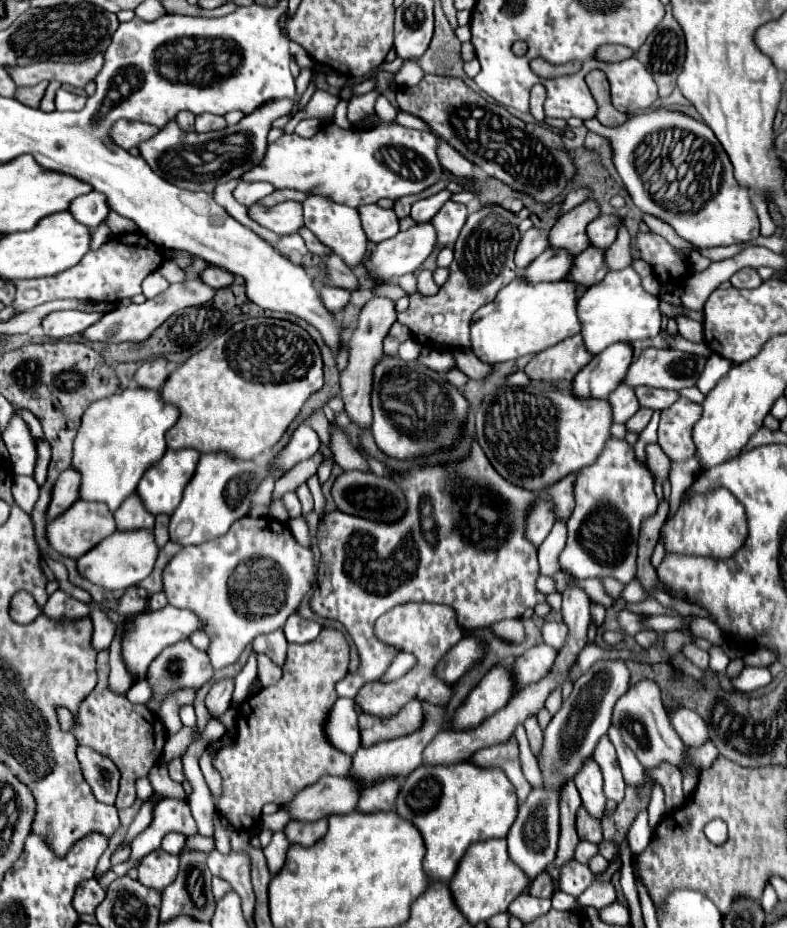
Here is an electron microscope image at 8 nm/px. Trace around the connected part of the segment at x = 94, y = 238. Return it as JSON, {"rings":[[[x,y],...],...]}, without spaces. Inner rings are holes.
{"rings":[[[103,222],[93,232],[91,234],[90,250],[99,249],[112,236],[110,229]]]}

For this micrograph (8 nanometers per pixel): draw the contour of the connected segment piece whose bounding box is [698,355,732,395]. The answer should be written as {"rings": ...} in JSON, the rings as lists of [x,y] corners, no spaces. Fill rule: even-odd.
{"rings":[[[710,355],[708,363],[706,363],[706,369],[704,369],[702,377],[698,379],[698,389],[700,389],[704,395],[708,395],[708,393],[714,389],[714,385],[718,383],[718,379],[728,373],[730,365],[732,365],[730,361],[722,359],[722,357],[718,357],[718,355]]]}

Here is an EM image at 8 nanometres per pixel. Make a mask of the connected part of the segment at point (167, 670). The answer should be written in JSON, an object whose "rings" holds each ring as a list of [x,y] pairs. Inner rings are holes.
{"rings":[[[190,641],[172,645],[150,663],[148,683],[152,685],[156,697],[148,703],[148,707],[156,713],[166,693],[186,687],[202,687],[212,679],[212,675],[214,669],[210,669],[210,659],[204,651],[196,649]]]}

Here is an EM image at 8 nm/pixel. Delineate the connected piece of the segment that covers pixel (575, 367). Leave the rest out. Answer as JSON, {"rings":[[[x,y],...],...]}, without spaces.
{"rings":[[[568,337],[558,345],[536,353],[524,371],[530,375],[534,383],[540,381],[558,381],[556,389],[566,389],[574,375],[590,361],[590,353],[582,345],[582,337]]]}

